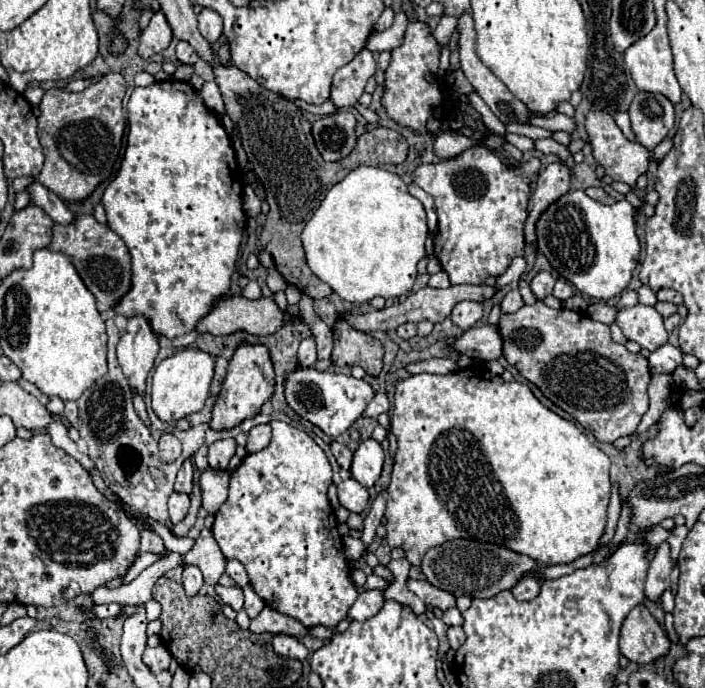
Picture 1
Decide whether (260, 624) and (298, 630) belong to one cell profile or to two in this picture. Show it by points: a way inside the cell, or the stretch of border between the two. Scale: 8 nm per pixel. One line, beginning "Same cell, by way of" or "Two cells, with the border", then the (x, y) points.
Same cell, by way of (279, 626)

